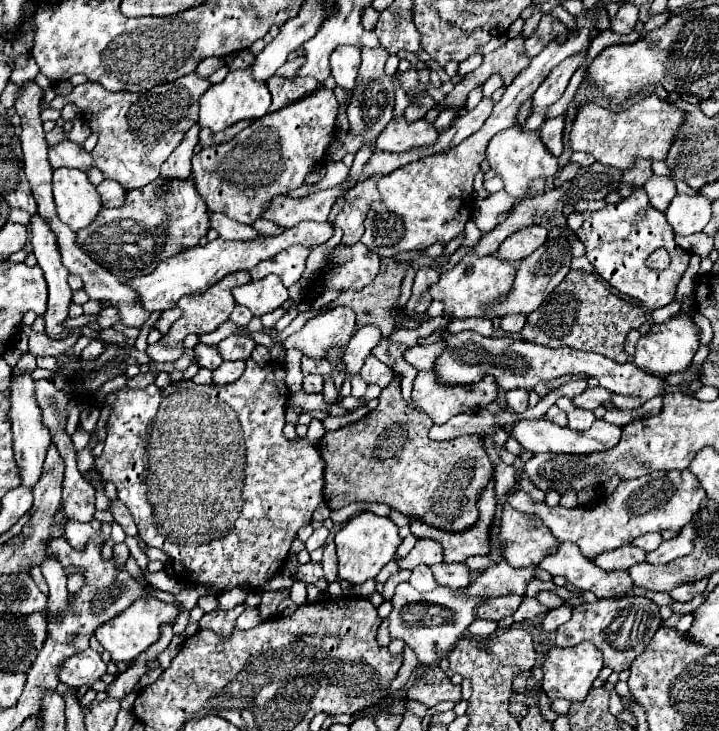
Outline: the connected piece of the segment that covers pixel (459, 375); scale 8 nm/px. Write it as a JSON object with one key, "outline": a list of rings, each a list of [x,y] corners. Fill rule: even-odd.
{"outline":[[[461,331],[457,335],[445,333],[443,339],[447,339],[449,347],[443,353],[443,357],[437,359],[435,373],[441,383],[445,385],[471,385],[483,379],[485,375],[493,375],[497,385],[505,391],[509,389],[533,389],[541,381],[549,381],[561,375],[579,375],[585,373],[587,377],[595,377],[601,387],[619,393],[619,395],[637,395],[643,401],[665,395],[665,389],[669,387],[663,377],[649,375],[647,371],[641,371],[633,363],[619,365],[613,359],[601,357],[599,353],[585,353],[585,351],[573,351],[569,347],[565,349],[549,349],[543,345],[527,343],[521,339],[491,339],[483,337],[475,331]]]}

